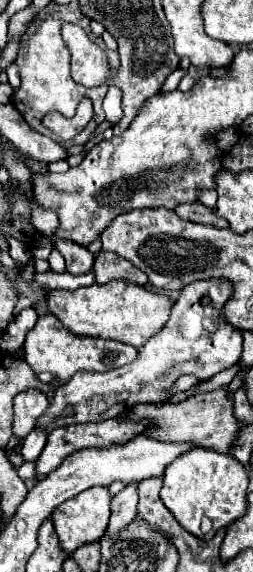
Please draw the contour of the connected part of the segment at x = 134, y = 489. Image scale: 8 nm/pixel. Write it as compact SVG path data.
M130 483L126 485L124 491L114 495L112 499L112 515L106 533L122 531L136 517L136 505L138 505L138 483Z

